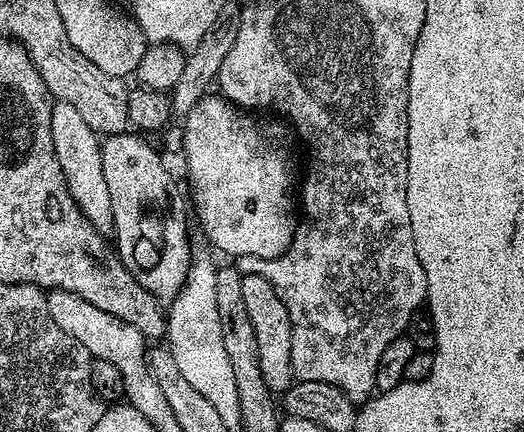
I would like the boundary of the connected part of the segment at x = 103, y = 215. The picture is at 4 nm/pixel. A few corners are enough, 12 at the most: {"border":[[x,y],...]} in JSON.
{"border":[[54,101],[51,140],[67,188],[97,230],[112,231],[102,139]]}

